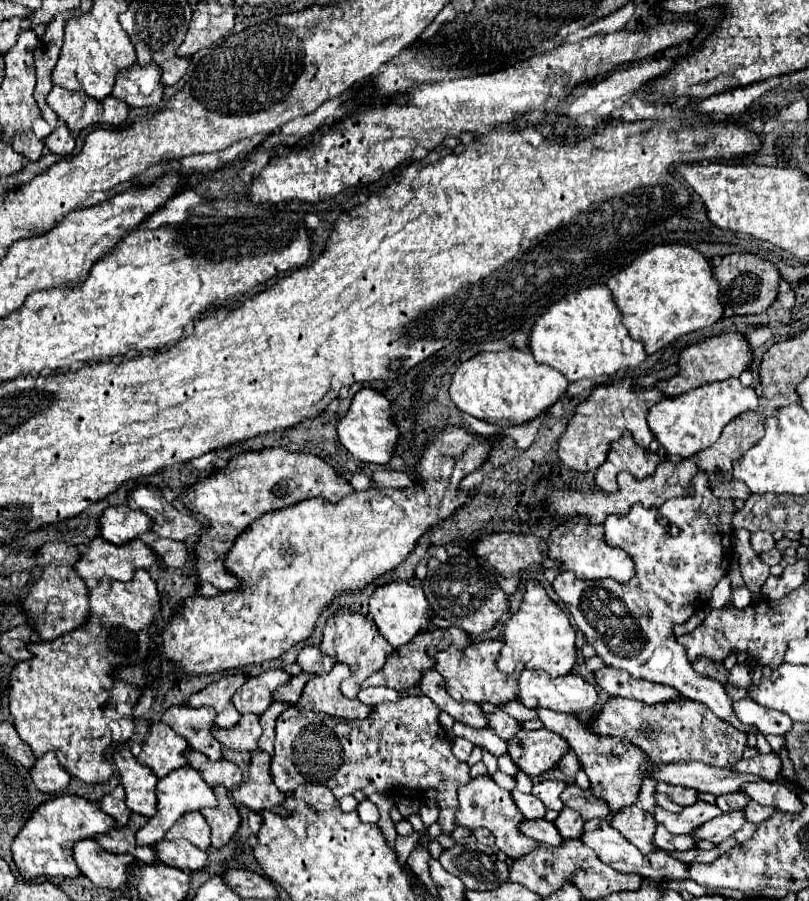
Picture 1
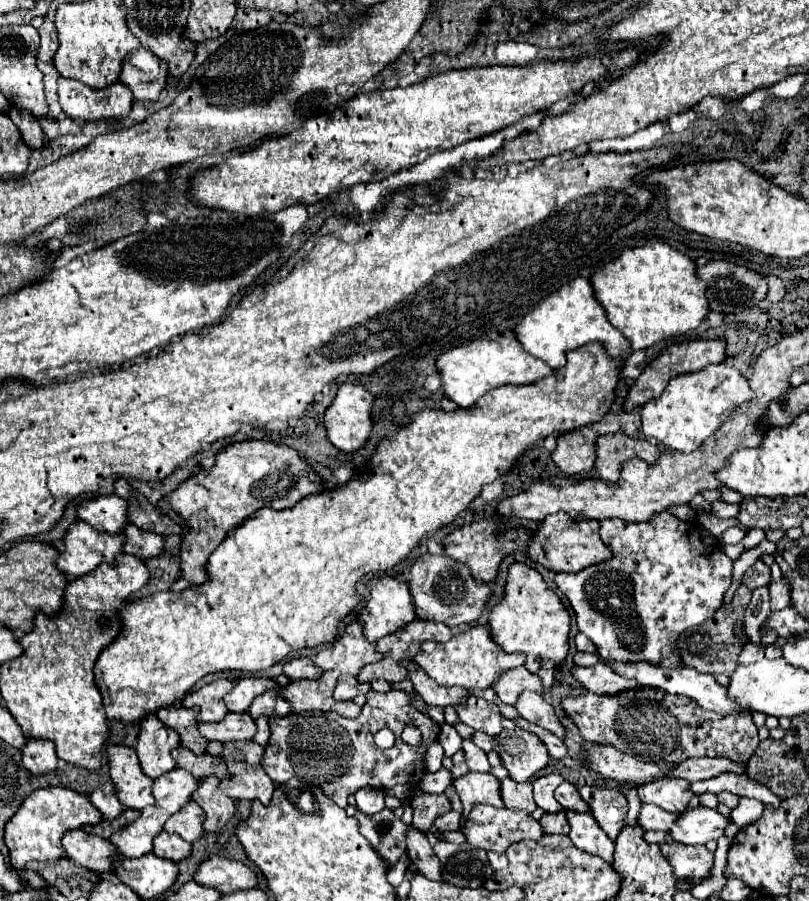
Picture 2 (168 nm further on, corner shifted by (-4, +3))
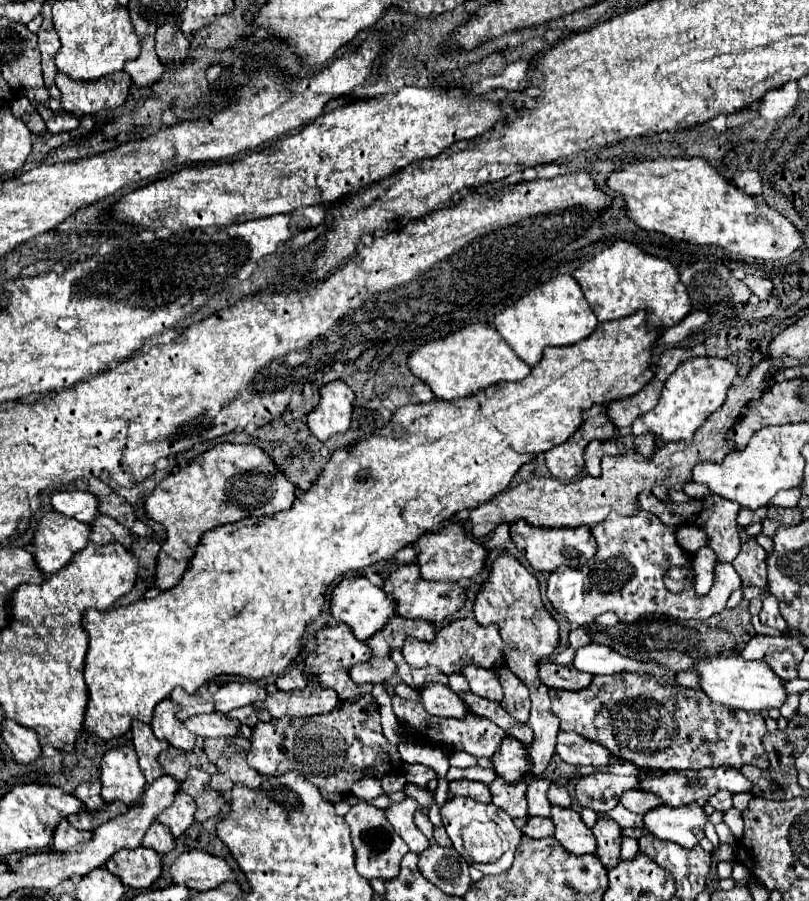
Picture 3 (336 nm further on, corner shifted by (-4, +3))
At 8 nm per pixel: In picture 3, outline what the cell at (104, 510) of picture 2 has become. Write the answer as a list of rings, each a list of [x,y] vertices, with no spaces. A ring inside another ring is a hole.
[[[62,490],[50,494],[50,504],[56,512],[76,518],[80,522],[90,524],[100,512],[96,510],[96,498],[94,494],[80,492],[80,490]]]

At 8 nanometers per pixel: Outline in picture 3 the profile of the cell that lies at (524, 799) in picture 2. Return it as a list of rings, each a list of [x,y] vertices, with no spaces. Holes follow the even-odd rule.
[[[496,778],[490,784],[492,792],[492,804],[500,806],[508,816],[524,818],[526,816],[526,782],[506,784],[504,780]]]

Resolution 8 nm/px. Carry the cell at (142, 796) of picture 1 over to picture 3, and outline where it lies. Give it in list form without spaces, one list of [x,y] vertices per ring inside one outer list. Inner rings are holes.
[[[120,746],[104,754],[100,764],[100,782],[104,802],[120,800],[128,806],[140,802],[146,780],[138,768],[138,758],[132,746]]]

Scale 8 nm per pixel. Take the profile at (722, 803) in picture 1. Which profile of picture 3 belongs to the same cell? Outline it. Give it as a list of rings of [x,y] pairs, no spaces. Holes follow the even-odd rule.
[[[720,790],[718,794],[708,798],[708,804],[718,812],[726,812],[732,808],[732,794],[728,790]]]

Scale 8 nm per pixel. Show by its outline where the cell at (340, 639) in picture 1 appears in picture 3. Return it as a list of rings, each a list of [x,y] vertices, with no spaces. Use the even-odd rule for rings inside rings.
[[[338,624],[338,626],[332,626],[332,628],[322,628],[314,636],[316,636],[316,648],[312,652],[308,652],[304,664],[310,666],[310,668],[316,668],[316,680],[322,686],[328,686],[328,688],[336,690],[340,700],[364,696],[368,692],[368,690],[364,690],[366,686],[356,686],[350,680],[348,670],[350,670],[350,666],[354,666],[358,662],[366,662],[370,658],[368,646],[364,642],[356,640],[352,630],[348,630],[348,626],[344,626],[344,624]]]

